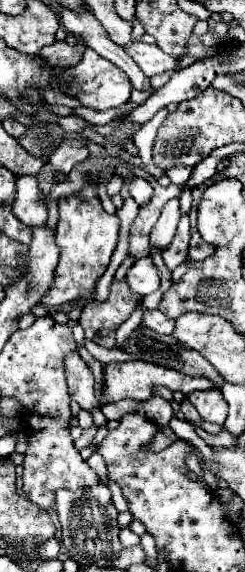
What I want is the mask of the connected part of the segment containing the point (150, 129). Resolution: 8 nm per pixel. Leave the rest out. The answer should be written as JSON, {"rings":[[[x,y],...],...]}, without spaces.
{"rings":[[[163,108],[163,110],[159,110],[159,112],[153,116],[151,122],[147,122],[143,128],[139,128],[139,130],[133,134],[133,144],[135,144],[137,150],[139,150],[139,158],[143,160],[143,168],[145,168],[147,172],[151,172],[155,178],[159,178],[159,176],[163,174],[163,170],[153,164],[153,160],[151,160],[151,148],[153,148],[153,142],[155,142],[157,128],[163,124],[165,116],[167,116],[167,110]]]}

